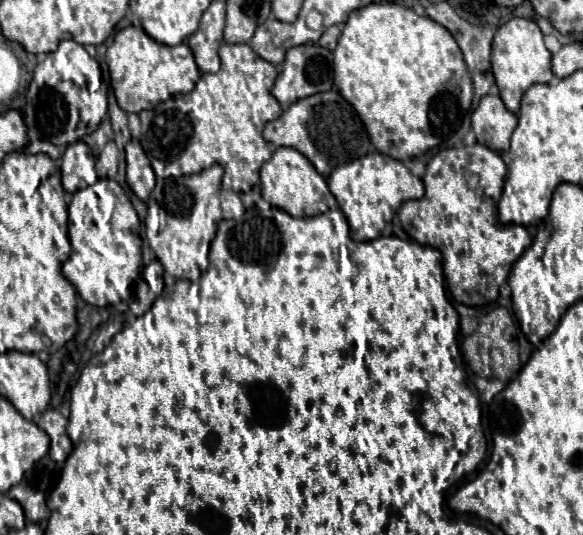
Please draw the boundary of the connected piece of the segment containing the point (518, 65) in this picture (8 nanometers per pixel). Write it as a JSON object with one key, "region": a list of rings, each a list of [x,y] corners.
{"region":[[[512,18],[504,26],[500,26],[492,40],[492,72],[500,90],[500,98],[510,112],[518,112],[520,100],[528,86],[532,84],[548,84],[554,74],[550,66],[552,54],[544,46],[542,32],[534,24],[534,20],[526,18]]]}

